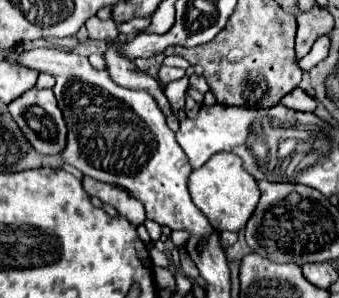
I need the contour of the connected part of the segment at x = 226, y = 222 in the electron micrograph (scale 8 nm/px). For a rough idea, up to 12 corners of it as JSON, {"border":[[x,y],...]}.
{"border":[[214,154],[188,190],[216,232],[240,232],[260,198],[242,160]]}

